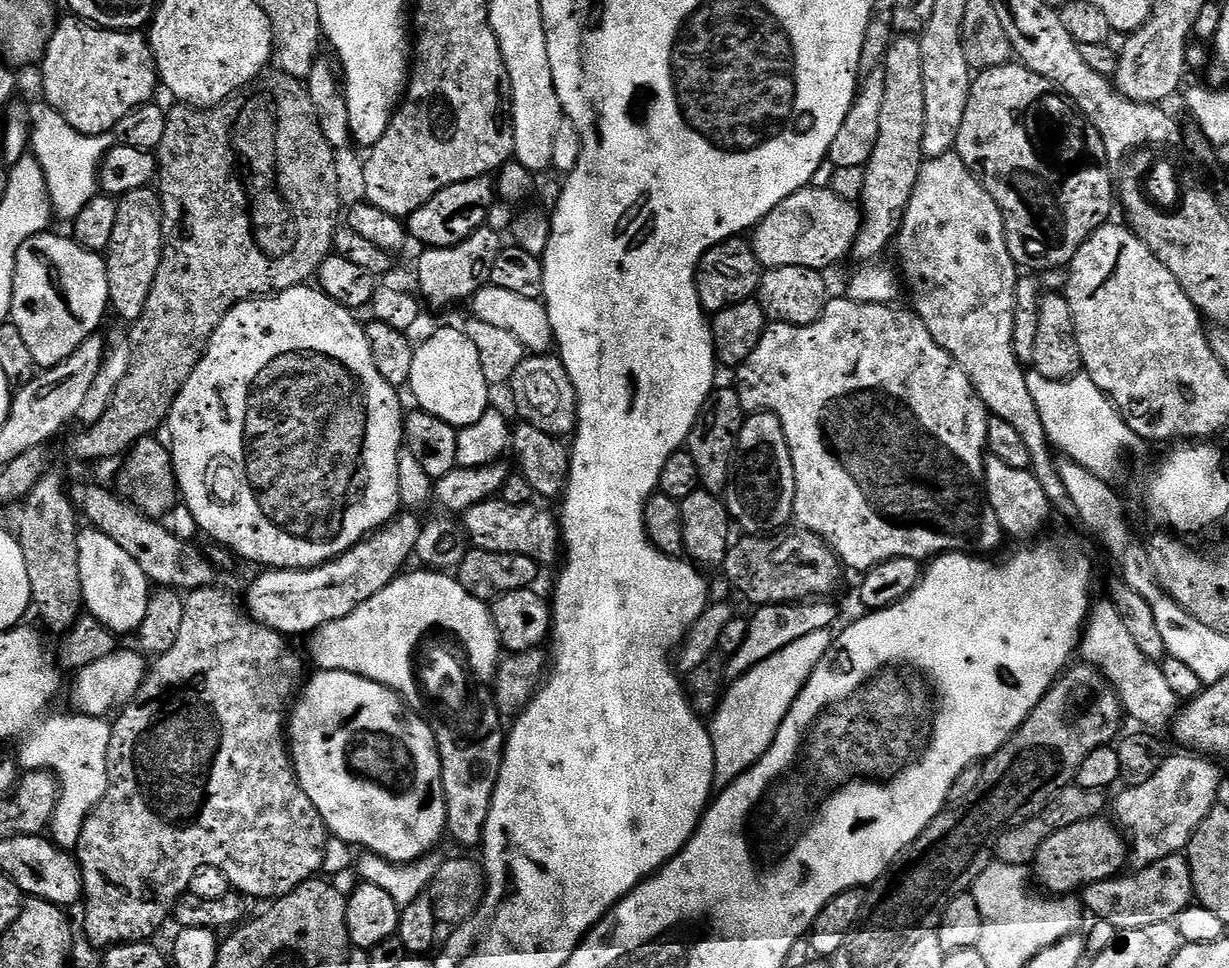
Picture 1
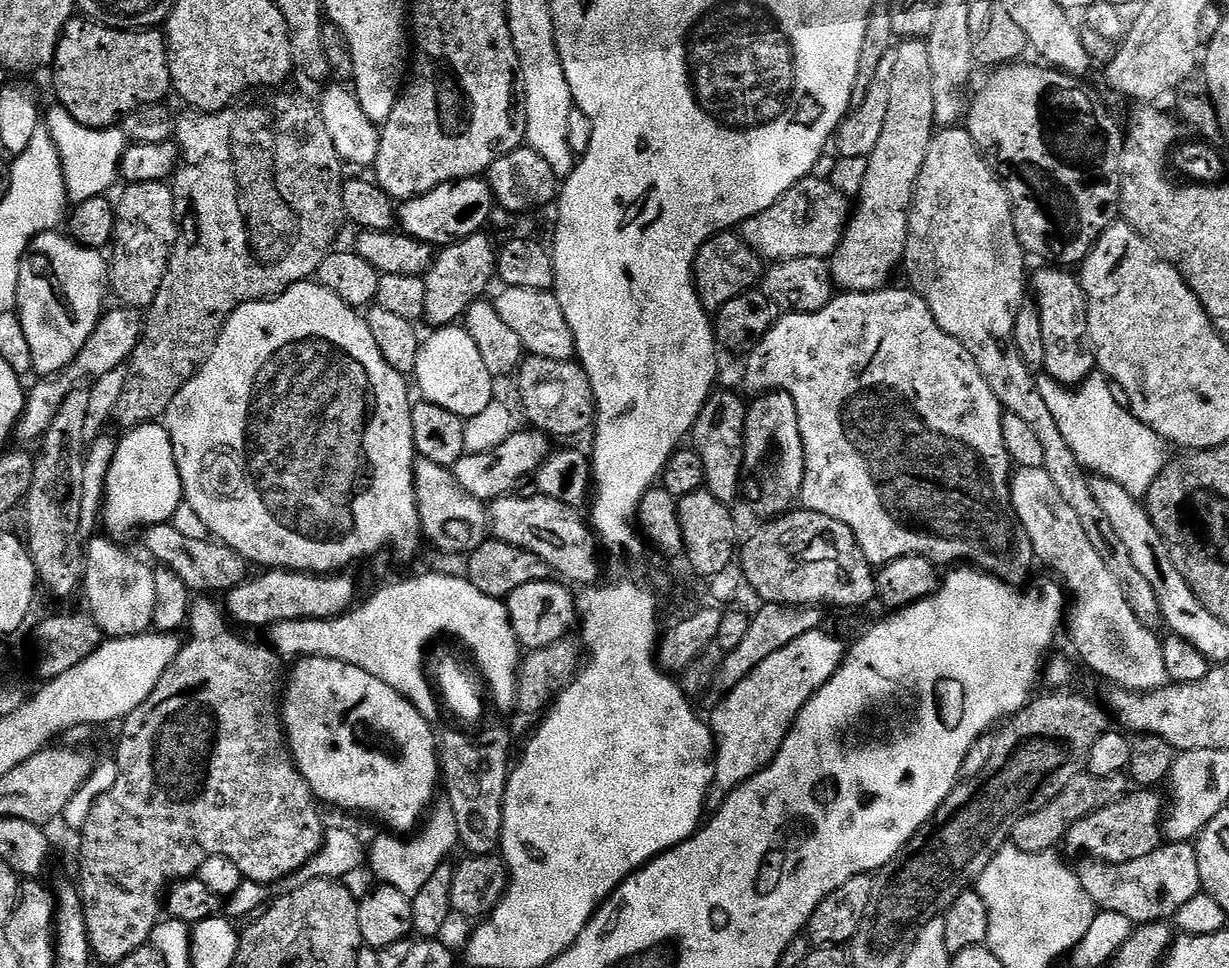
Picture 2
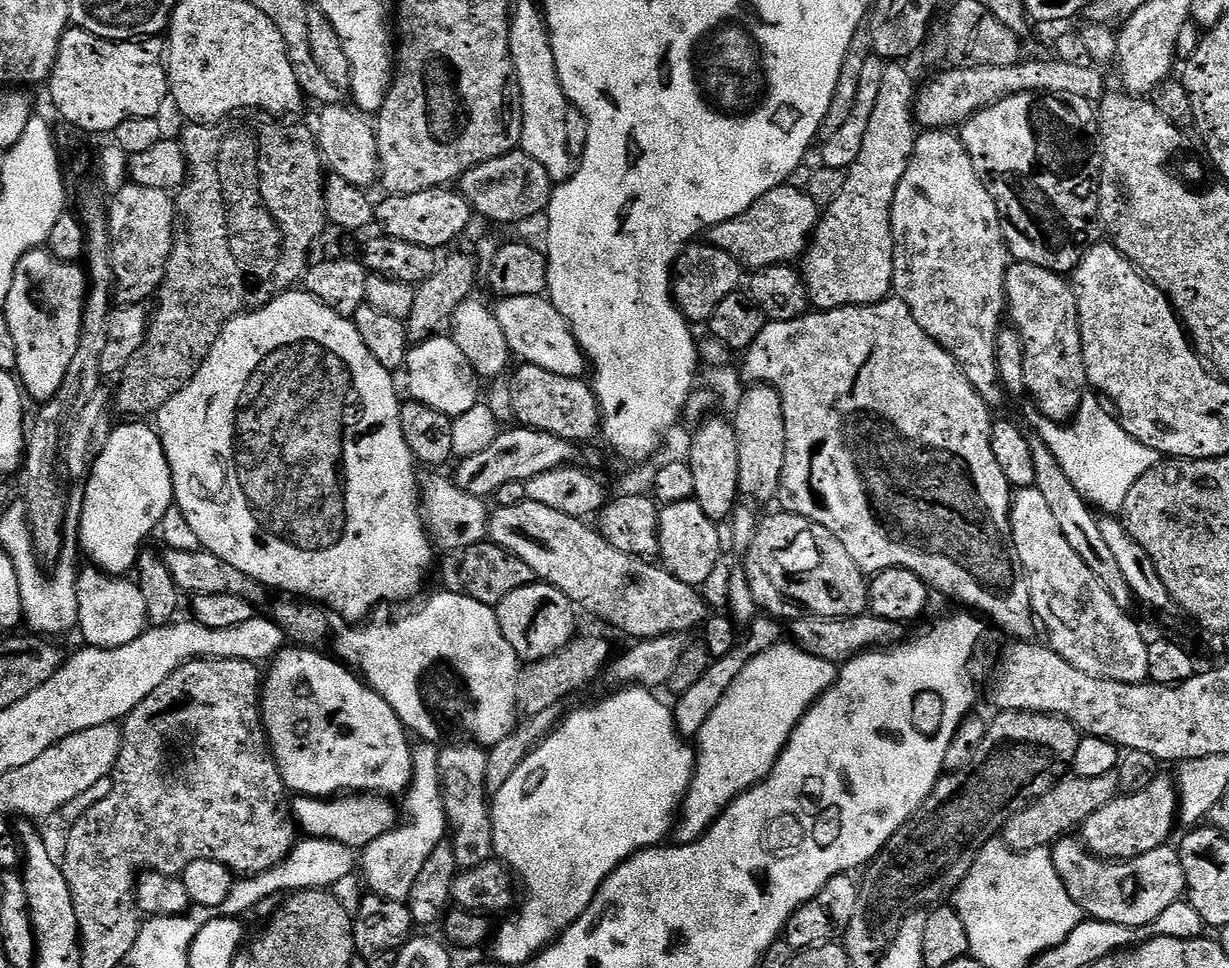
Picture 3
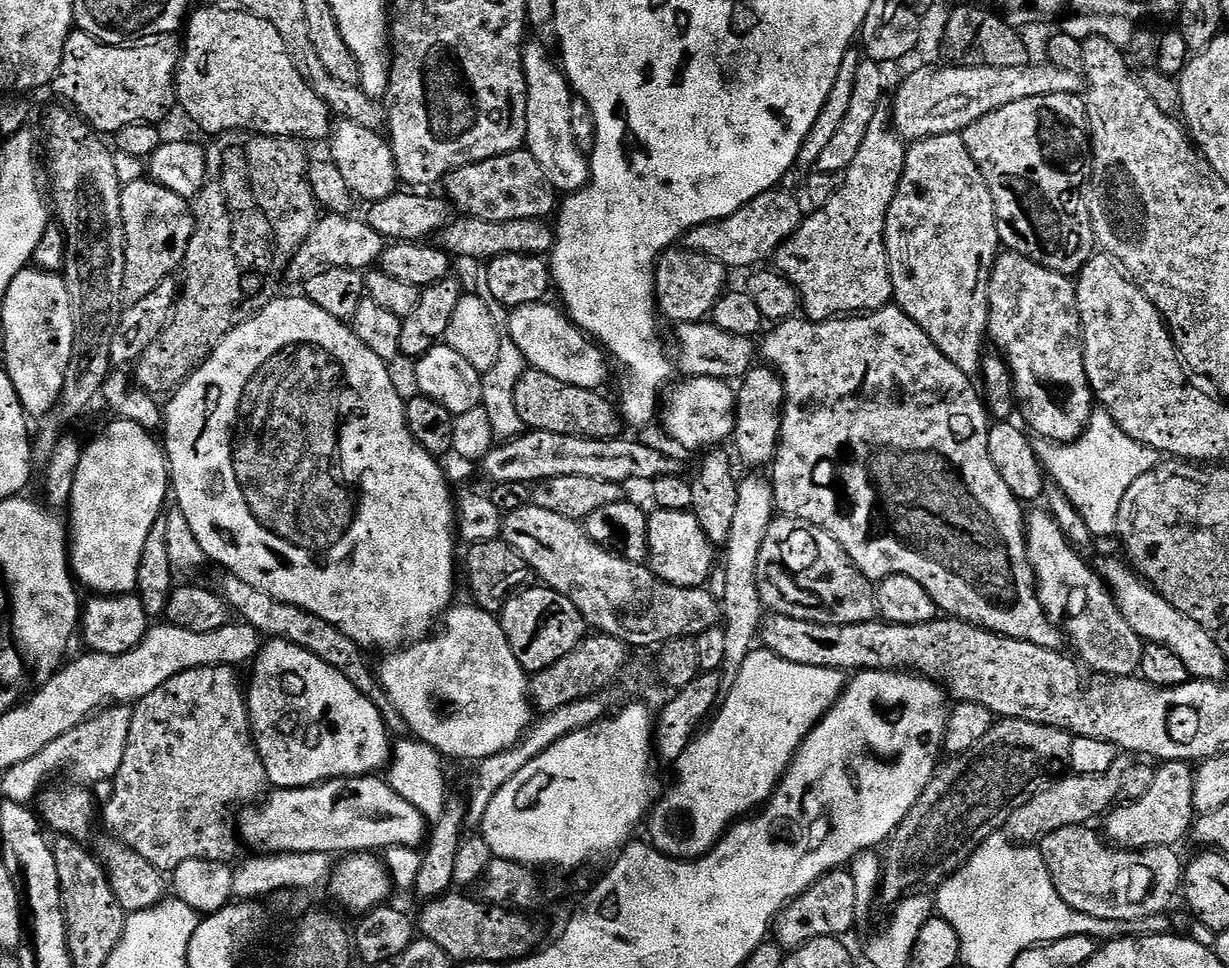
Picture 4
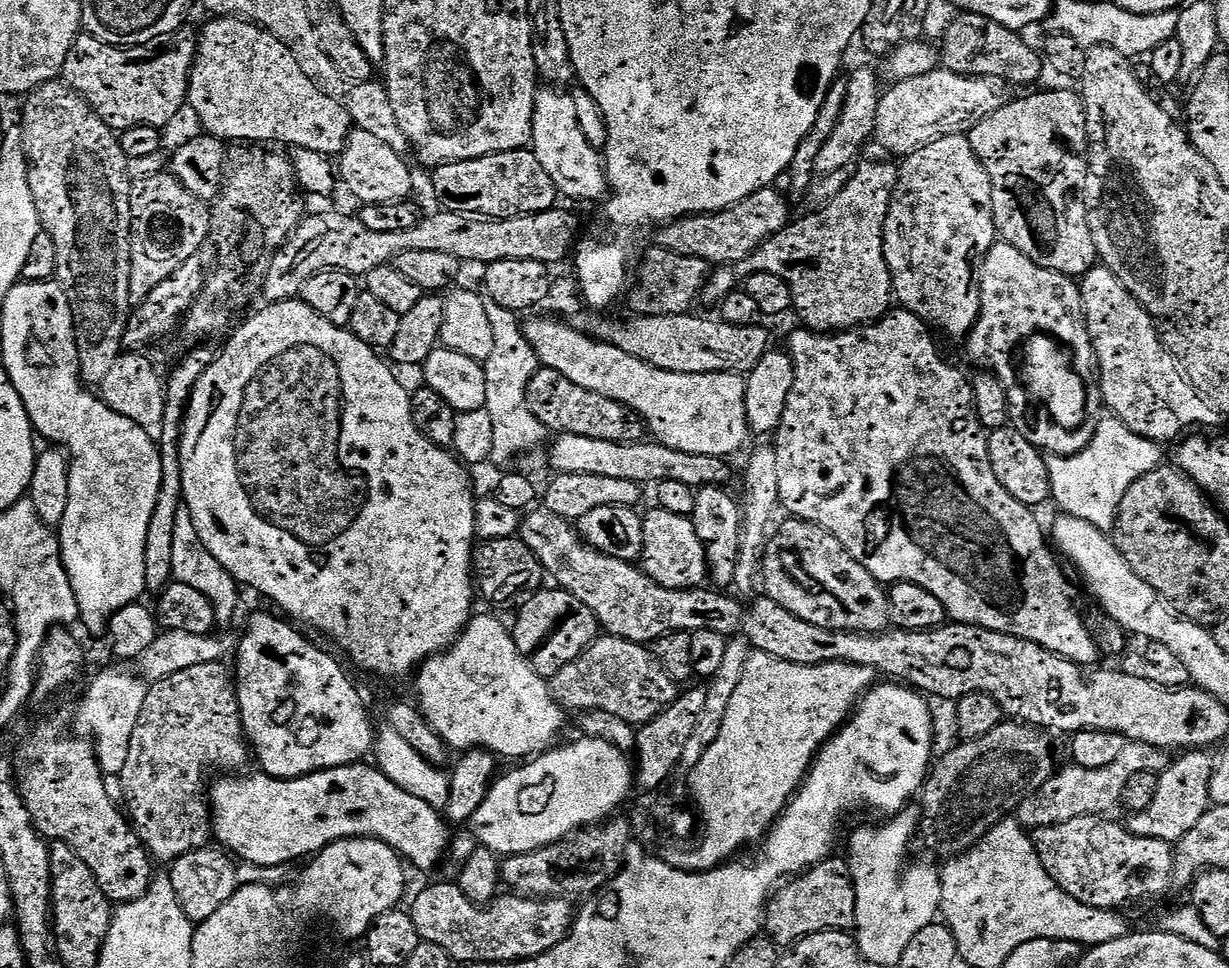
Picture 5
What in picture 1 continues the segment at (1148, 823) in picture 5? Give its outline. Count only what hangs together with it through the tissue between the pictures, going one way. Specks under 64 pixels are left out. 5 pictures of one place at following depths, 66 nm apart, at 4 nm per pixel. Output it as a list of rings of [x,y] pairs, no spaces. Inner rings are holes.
[[[1104,819],[1074,822],[1074,826],[1066,826],[1066,830],[1058,830],[1058,834],[1050,834],[1050,838],[1042,842],[1036,852],[1034,876],[1040,879],[1039,887],[1045,893],[1076,894],[1099,880],[1112,879],[1123,869],[1120,867],[1130,856],[1125,833],[1111,819]]]

